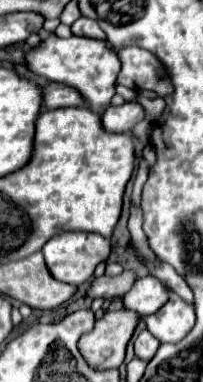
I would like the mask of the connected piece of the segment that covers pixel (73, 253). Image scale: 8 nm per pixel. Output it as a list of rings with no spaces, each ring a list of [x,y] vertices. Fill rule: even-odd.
[[[60,233],[60,235],[52,237],[42,247],[46,265],[52,273],[52,277],[62,281],[62,283],[72,283],[72,285],[88,283],[94,275],[96,265],[106,261],[110,257],[110,251],[112,251],[110,239],[106,239],[102,235],[96,235],[96,233]]]

